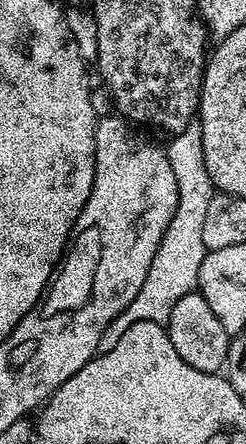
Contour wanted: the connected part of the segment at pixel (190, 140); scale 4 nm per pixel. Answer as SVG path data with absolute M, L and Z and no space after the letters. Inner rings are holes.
M193 123L171 138L166 145L166 152L174 169L174 179L178 179L178 211L174 211L174 219L170 219L170 227L166 227L166 235L162 235L162 243L158 243L158 251L154 251L154 263L150 263L150 271L146 271L146 283L142 283L142 291L134 295L134 303L122 311L102 331L102 339L98 339L97 353L114 351L118 339L130 326L139 321L167 322L170 311L174 311L174 303L182 299L182 295L193 292L199 286L198 271L202 267L202 259L206 252L202 241L202 223L205 222L206 211L214 194L214 186L206 171L206 159L202 155L202 139L200 126Z

